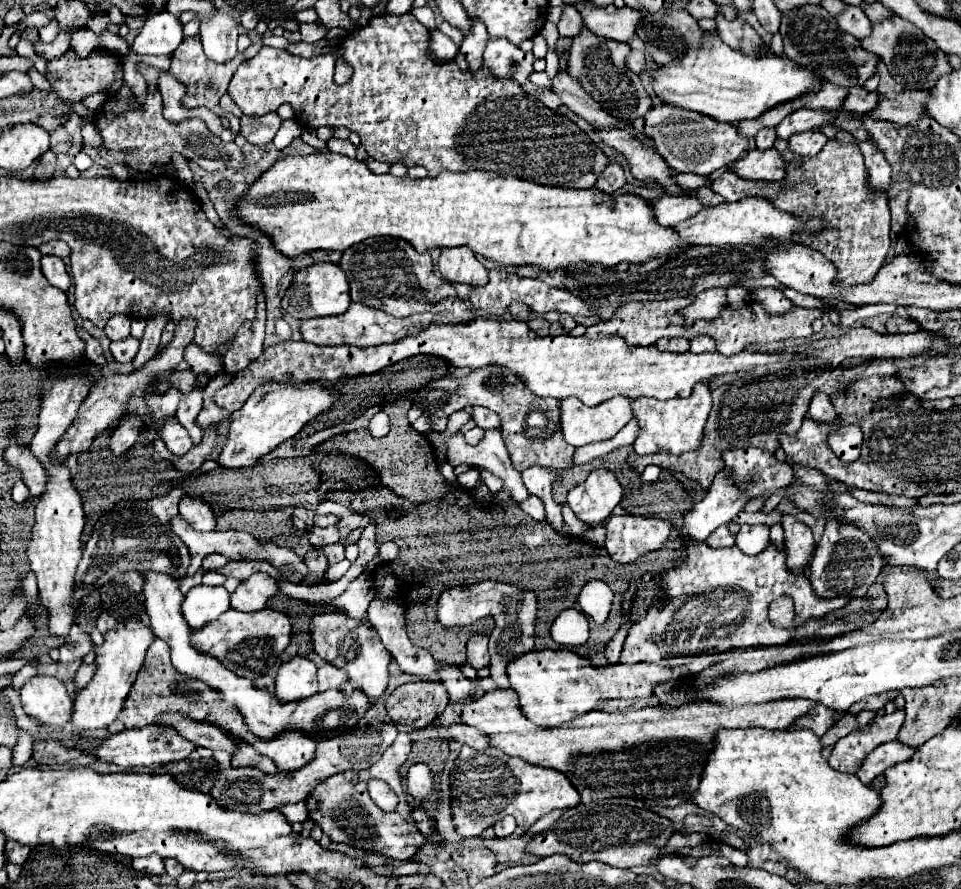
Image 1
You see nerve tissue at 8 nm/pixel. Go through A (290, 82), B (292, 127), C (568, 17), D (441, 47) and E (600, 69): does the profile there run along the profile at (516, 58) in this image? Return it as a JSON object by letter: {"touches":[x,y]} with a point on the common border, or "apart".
{"A":{"touches":[502,78]},"B":"apart","C":"apart","D":"apart","E":"apart"}

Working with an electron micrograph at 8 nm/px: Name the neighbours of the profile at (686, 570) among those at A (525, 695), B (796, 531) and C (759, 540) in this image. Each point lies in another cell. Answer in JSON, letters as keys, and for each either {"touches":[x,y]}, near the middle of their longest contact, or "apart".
{"A":{"touches":[638,661]},"B":{"touches":[787,561]},"C":{"touches":[750,554]}}

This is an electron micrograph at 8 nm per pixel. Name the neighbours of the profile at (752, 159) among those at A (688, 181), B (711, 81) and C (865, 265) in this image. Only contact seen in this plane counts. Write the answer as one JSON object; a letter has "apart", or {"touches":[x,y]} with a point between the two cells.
{"A":"apart","B":"apart","C":{"touches":[760,179]}}

